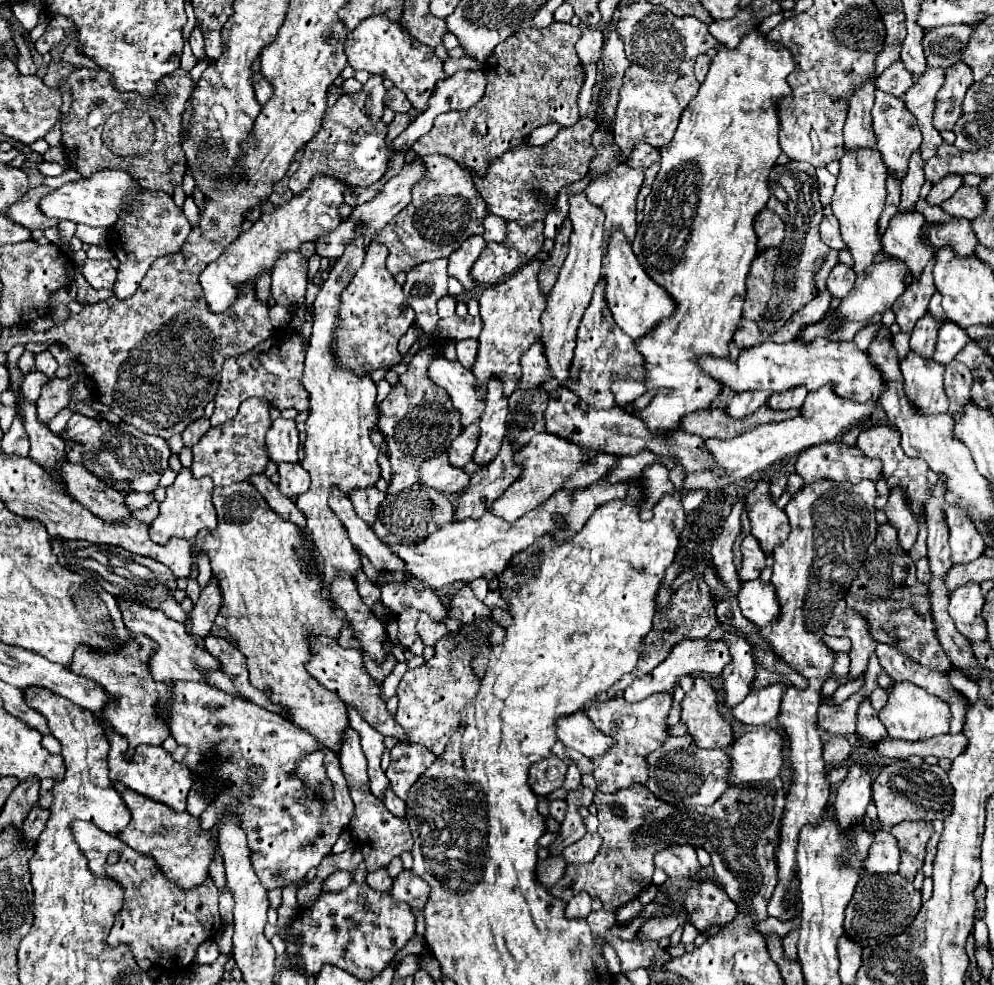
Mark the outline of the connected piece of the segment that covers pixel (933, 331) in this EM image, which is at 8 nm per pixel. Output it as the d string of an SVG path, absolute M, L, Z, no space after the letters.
M927 312L913 328L911 348L915 352L919 352L921 356L933 356L939 324L941 324L941 320L937 320L935 316L931 316L931 312Z

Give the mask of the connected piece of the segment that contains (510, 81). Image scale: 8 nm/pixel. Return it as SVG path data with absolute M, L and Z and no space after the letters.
M555 22L547 28L523 28L513 36L509 36L505 42L497 44L493 54L483 62L487 88L479 104L475 104L475 108L469 108L467 112L447 112L437 116L435 128L413 144L413 152L419 156L443 154L447 158L453 158L457 164L471 168L475 176L485 176L491 160L503 156L503 152L507 152L509 148L527 144L529 134L541 124L557 122L557 124L573 126L579 120L577 94L585 80L583 66L579 64L579 56L575 52L575 44L579 36L581 36L581 28Z

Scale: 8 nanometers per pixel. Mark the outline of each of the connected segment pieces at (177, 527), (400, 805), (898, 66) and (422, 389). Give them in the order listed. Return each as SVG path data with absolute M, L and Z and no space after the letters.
M181 468L177 474L177 480L167 488L167 498L159 506L159 516L151 524L151 540L157 544L167 542L169 538L185 538L191 540L201 528L215 528L217 524L217 514L213 506L213 484L211 478L195 478L189 468Z
M391 784L383 792L383 802L395 816L405 816L405 802L395 796L395 792L391 790Z
M901 60L893 62L883 74L879 74L877 78L873 78L873 84L875 88L887 92L887 94L893 94L893 96L903 96L911 84L913 84L913 76L911 72L903 66Z
M433 338L429 346L421 348L409 362L409 368L405 374L399 376L397 386L389 392L389 396L381 402L383 408L383 434L389 442L389 462L393 468L393 480L389 484L389 494L401 492L413 484L419 484L419 468L425 460L431 460L439 456L439 452L445 452L451 442L463 432L461 416L453 408L451 398L447 392L443 392L441 386L437 386L429 374L429 364L443 356L445 340Z

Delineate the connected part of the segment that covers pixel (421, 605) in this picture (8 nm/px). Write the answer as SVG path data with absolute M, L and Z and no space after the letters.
M401 580L401 582L383 582L381 588L381 602L395 614L417 608L425 610L433 620L441 620L447 614L447 608L439 602L437 594L431 588L415 588L413 580Z

